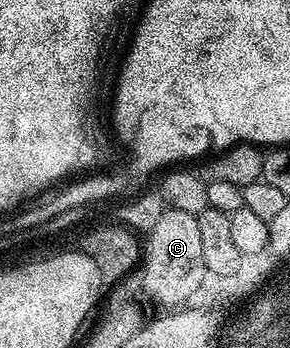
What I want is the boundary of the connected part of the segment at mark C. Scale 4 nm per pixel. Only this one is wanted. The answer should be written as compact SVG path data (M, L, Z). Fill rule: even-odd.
M165 209L155 227L147 232L143 239L143 267L145 263L145 272L141 279L145 282L145 291L158 303L163 309L177 309L180 303L189 303L192 300L196 290L199 289L199 283L202 281L206 269L203 265L203 245L199 234L199 221L196 215L191 213Z

